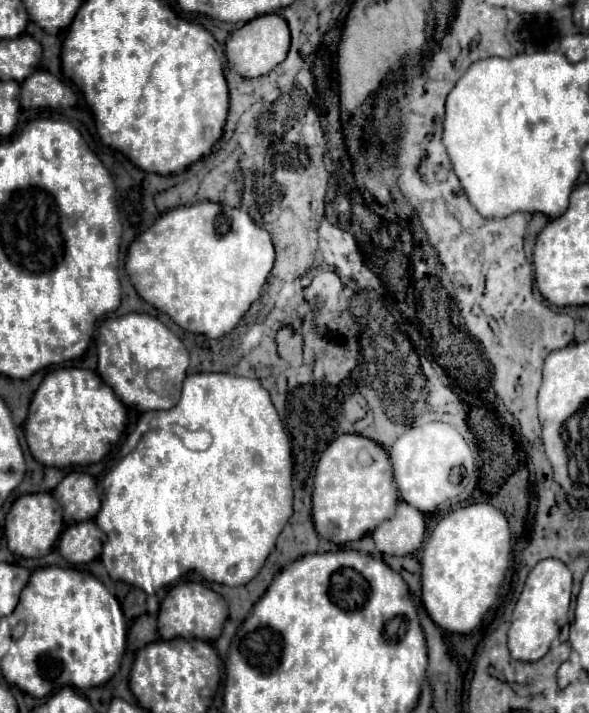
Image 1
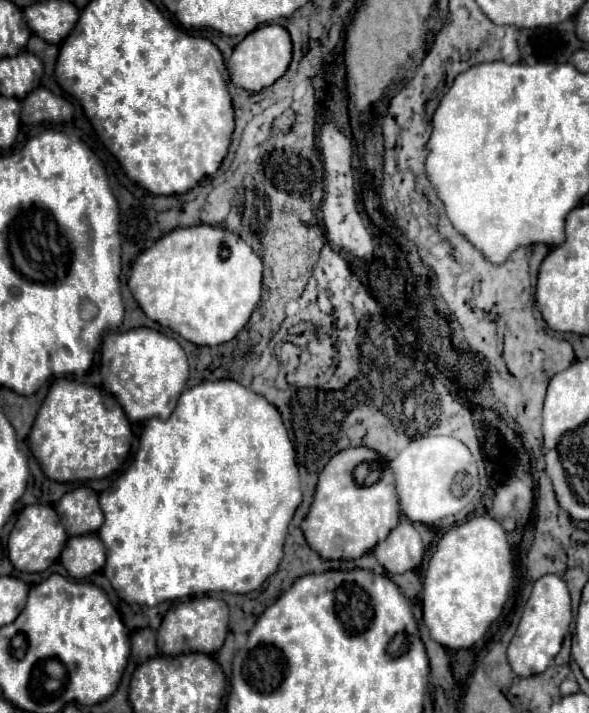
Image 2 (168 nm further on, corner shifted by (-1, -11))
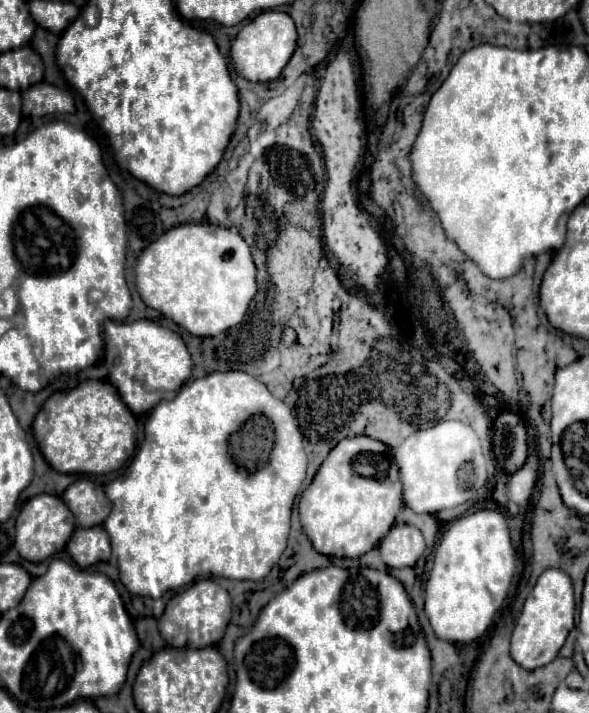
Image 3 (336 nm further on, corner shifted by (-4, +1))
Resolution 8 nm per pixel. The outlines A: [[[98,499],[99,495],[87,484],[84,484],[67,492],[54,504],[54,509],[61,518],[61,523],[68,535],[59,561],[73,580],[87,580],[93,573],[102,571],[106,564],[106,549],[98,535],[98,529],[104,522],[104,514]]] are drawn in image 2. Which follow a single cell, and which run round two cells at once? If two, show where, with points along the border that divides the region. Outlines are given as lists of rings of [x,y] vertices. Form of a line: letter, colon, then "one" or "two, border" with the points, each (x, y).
A: two, border (97, 533), (84, 533), (68, 537)

